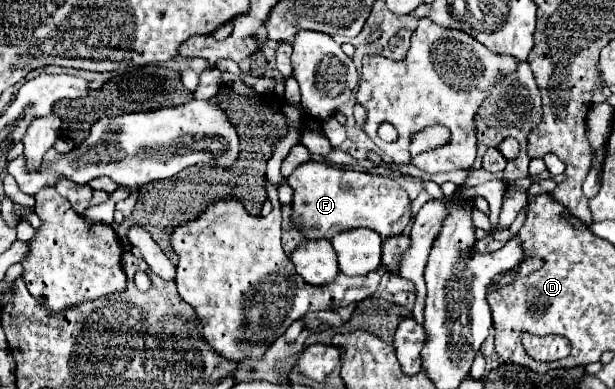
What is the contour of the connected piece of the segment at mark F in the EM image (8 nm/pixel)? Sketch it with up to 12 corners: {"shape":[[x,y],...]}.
{"shape":[[310,160],[292,172],[308,240],[352,228],[382,238],[412,220],[390,176]]}

